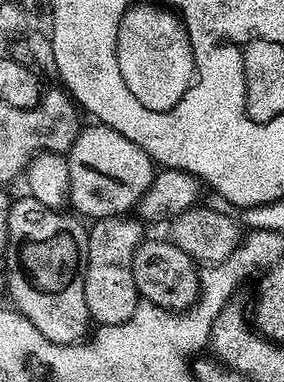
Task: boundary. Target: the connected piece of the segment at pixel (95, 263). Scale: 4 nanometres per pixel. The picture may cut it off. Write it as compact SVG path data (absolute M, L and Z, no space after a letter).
M123 215L106 216L88 228L88 265L86 266L86 306L88 315L97 325L121 324L134 314L138 293L134 286L134 250L142 239L139 219Z

